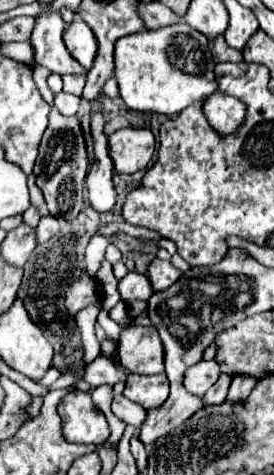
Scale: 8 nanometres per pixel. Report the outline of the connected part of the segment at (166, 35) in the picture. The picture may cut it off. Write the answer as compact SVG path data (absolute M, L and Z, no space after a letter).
M186 22L122 36L116 42L114 64L120 96L132 110L174 116L194 100L208 98L216 90L214 62L208 54L208 38L190 28Z

